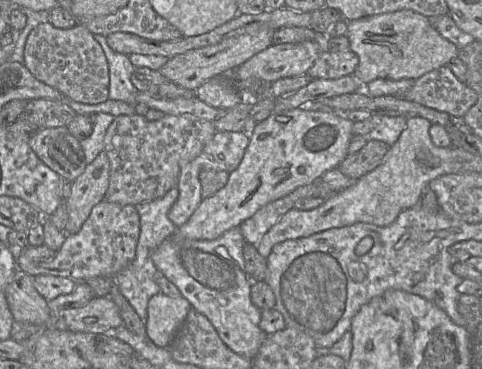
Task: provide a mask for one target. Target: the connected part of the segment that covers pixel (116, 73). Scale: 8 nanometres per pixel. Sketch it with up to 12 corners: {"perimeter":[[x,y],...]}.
{"perimeter":[[95,34],[109,67],[109,99],[135,105],[135,67]]}

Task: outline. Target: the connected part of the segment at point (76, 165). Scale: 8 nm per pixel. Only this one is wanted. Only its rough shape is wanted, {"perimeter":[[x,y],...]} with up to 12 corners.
{"perimeter":[[66,126],[28,140],[38,158],[73,182],[86,168],[81,142]]}

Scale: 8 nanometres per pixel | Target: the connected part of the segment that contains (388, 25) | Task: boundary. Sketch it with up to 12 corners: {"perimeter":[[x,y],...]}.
{"perimeter":[[400,10],[348,21],[353,73],[413,79],[459,49]]}

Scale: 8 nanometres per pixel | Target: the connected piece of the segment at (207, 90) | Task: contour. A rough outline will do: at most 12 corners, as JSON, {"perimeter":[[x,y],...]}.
{"perimeter":[[229,75],[195,90],[204,103],[226,111],[243,101]]}

